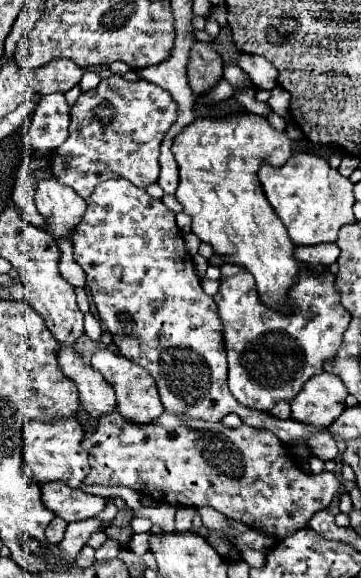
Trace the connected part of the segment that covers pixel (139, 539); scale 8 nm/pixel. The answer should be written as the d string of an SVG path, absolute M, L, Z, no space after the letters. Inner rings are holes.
M133 534L129 542L129 550L135 552L137 556L143 556L149 550L149 534Z

